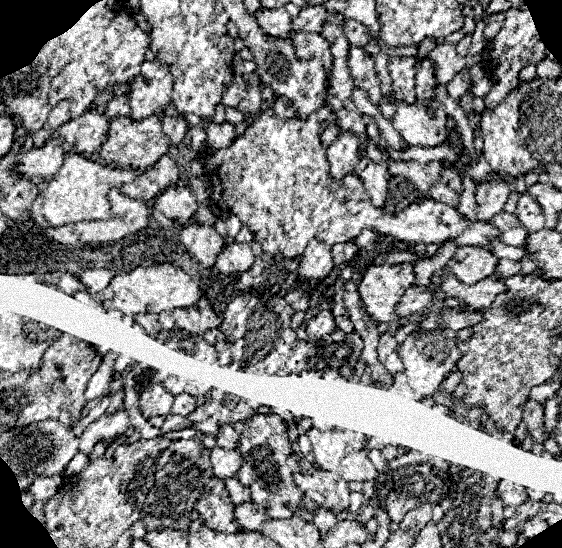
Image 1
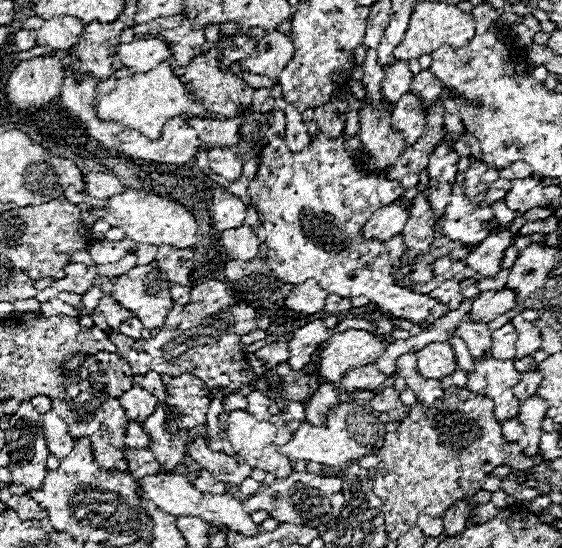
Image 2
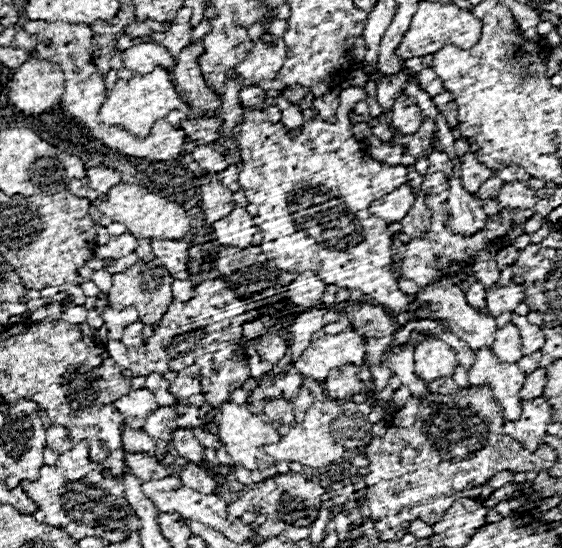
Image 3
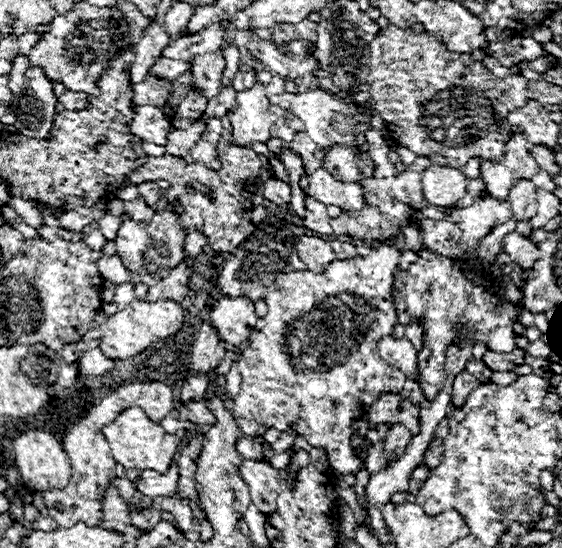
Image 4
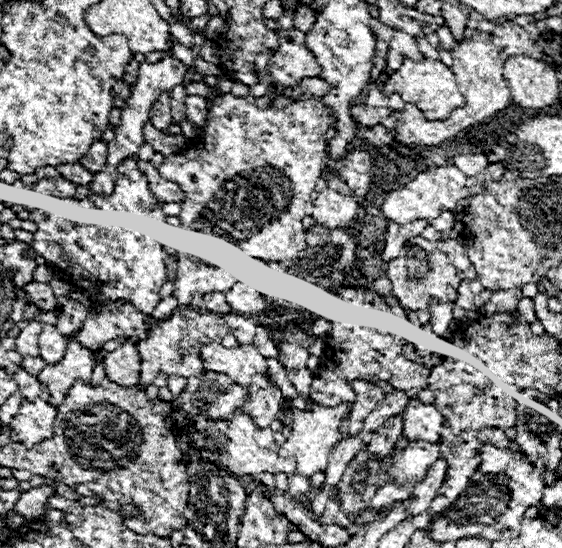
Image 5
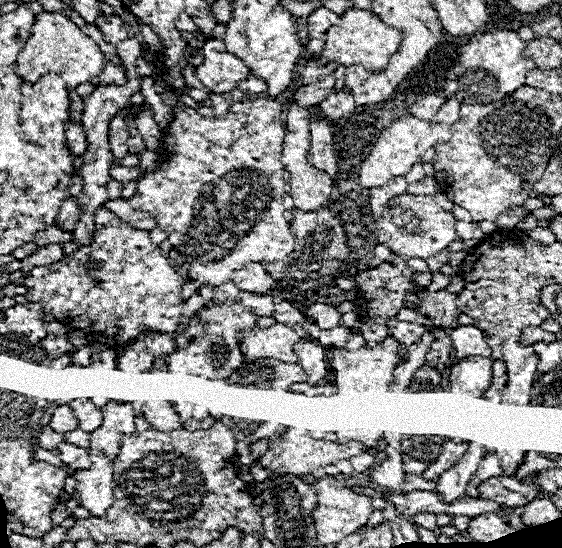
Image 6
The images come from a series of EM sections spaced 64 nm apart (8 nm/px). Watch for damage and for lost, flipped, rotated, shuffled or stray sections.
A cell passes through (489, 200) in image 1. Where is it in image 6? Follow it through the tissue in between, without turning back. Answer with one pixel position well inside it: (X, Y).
(53, 345)

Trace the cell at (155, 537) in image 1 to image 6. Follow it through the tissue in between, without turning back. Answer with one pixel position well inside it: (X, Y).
(531, 335)

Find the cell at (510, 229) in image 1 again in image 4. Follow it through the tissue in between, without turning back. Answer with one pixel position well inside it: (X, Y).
(456, 235)

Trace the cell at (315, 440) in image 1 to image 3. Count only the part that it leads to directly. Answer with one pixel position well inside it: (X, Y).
(242, 435)

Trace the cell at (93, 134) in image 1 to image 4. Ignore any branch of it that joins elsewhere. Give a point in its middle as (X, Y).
(179, 506)

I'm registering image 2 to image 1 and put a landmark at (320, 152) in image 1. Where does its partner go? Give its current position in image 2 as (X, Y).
(362, 217)

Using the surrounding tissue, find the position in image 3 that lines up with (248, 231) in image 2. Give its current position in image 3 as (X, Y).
(242, 221)

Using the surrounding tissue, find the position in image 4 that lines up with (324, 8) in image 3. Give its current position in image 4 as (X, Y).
(313, 547)

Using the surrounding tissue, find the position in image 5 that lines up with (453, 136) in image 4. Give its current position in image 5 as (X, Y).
(111, 417)

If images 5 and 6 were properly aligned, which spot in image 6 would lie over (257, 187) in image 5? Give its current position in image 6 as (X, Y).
(231, 193)

